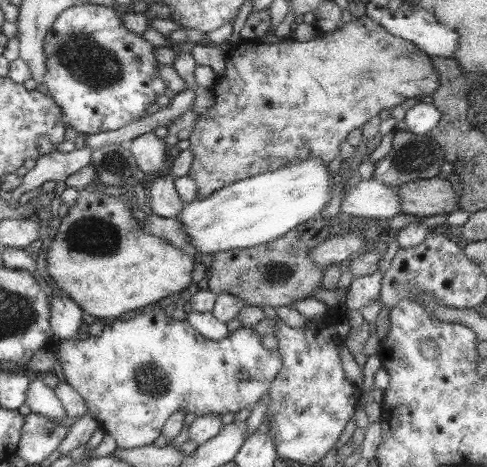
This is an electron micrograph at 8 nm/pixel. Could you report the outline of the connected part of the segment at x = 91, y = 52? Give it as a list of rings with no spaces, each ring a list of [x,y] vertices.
[[[75,3],[74,5],[68,6],[64,11],[61,11],[57,15],[57,18],[53,21],[53,24],[45,33],[43,39],[43,52],[46,58],[46,71],[42,84],[44,93],[60,108],[60,111],[64,116],[65,124],[69,124],[73,130],[77,133],[84,133],[85,136],[117,130],[125,123],[141,118],[144,114],[143,110],[145,110],[149,105],[154,104],[157,95],[161,95],[164,92],[165,84],[161,81],[161,78],[155,69],[155,66],[157,65],[157,62],[153,57],[155,47],[145,41],[143,37],[127,31],[127,29],[121,25],[118,14],[119,8],[117,7],[105,7],[103,5],[95,5],[94,3]]]

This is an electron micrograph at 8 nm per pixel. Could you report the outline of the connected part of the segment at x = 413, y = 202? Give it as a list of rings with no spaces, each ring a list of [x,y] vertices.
[[[442,175],[428,179],[415,179],[393,187],[399,201],[399,214],[435,216],[449,214],[456,208],[456,198],[449,181]]]

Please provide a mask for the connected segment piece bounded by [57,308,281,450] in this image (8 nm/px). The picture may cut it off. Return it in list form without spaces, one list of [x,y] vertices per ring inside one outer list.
[[[155,308],[151,312],[137,314],[134,318],[129,318],[124,322],[115,320],[112,326],[105,326],[99,336],[89,337],[87,340],[78,340],[77,338],[69,340],[60,340],[57,348],[57,363],[61,366],[61,370],[65,376],[65,383],[69,385],[75,392],[81,395],[86,406],[86,412],[89,413],[100,425],[105,434],[111,436],[116,448],[121,450],[125,448],[138,448],[141,446],[151,445],[155,439],[161,434],[166,418],[180,410],[184,414],[195,414],[203,416],[204,414],[223,415],[227,412],[237,412],[242,408],[251,408],[263,394],[266,394],[269,383],[277,377],[279,369],[281,369],[281,358],[277,349],[267,350],[261,345],[261,336],[253,327],[239,327],[227,337],[221,340],[207,340],[198,334],[189,326],[185,320],[174,320],[172,316],[167,317],[163,309]]]

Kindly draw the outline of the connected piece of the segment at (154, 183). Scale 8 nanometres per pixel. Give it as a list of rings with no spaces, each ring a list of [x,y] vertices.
[[[168,173],[149,176],[145,180],[149,192],[148,206],[153,214],[167,218],[181,212],[184,205],[174,187],[174,177]]]

